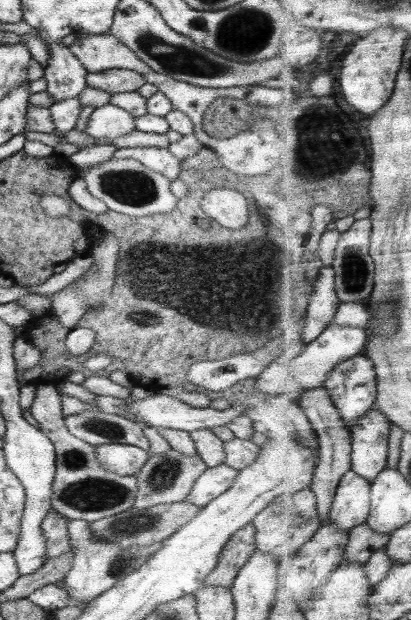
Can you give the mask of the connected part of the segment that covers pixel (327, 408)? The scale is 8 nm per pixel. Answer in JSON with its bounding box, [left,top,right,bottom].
[299,386,353,521]

